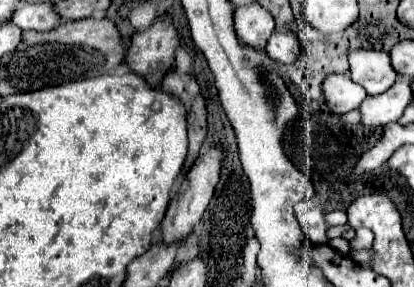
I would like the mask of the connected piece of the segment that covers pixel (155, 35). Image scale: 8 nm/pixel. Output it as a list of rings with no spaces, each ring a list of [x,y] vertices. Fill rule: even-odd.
[[[155,20],[147,30],[133,36],[123,64],[127,64],[131,72],[145,78],[151,88],[159,88],[163,76],[175,62],[177,46],[179,36],[171,20]]]

